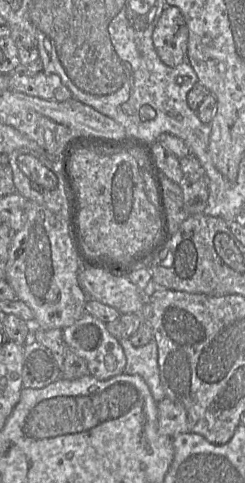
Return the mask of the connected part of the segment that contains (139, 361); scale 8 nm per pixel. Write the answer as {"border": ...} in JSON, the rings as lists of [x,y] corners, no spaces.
{"border":[[[121,339],[118,342],[126,356],[124,373],[141,376],[157,403],[165,399],[166,395],[160,379],[156,341],[153,339],[142,347],[134,347],[129,339]]]}

